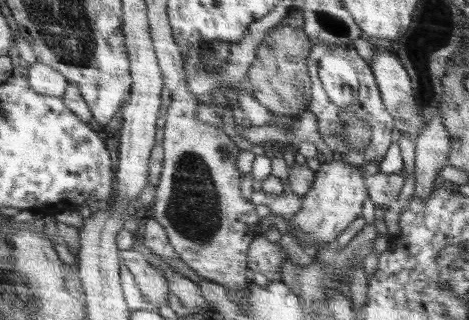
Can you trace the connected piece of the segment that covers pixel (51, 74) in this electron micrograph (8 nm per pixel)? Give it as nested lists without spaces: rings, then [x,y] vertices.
[[[35,62],[28,67],[25,75],[30,82],[31,88],[37,93],[62,97],[68,89],[69,81],[59,70],[44,62]]]

